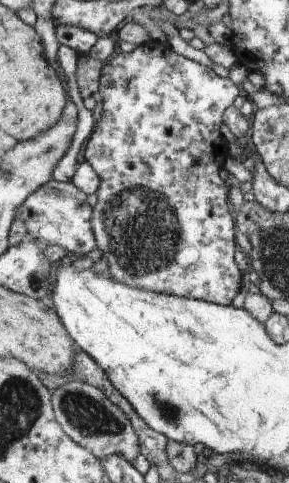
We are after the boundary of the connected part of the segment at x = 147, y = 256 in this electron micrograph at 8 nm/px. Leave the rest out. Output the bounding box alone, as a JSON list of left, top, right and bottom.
[83,40,247,306]

